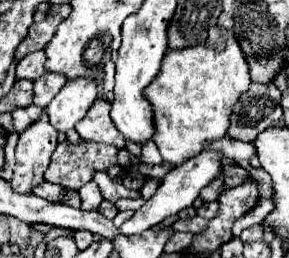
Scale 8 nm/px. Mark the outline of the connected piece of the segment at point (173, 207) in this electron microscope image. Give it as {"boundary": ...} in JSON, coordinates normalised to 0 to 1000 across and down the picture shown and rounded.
{"boundary":[[[702,581],[682,605],[640,620],[626,643],[606,643],[550,713],[543,744],[509,775],[509,791],[495,806],[481,806],[460,845],[446,845],[426,876],[419,899],[426,907],[488,907],[529,876],[543,876],[550,860],[564,860],[578,837],[599,837],[640,806],[654,806],[668,791],[668,775],[689,760],[689,736],[702,721],[716,721],[716,705],[730,705],[744,690],[744,674],[758,674],[765,659],[765,597],[744,597],[730,581]]]}

